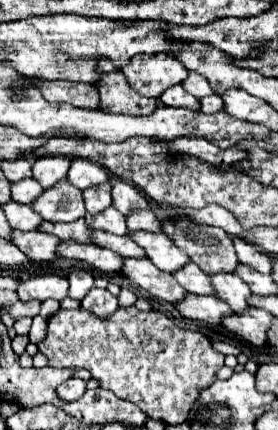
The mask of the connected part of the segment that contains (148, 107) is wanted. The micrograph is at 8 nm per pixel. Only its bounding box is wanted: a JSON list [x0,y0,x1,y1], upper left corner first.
[98,72,158,116]

